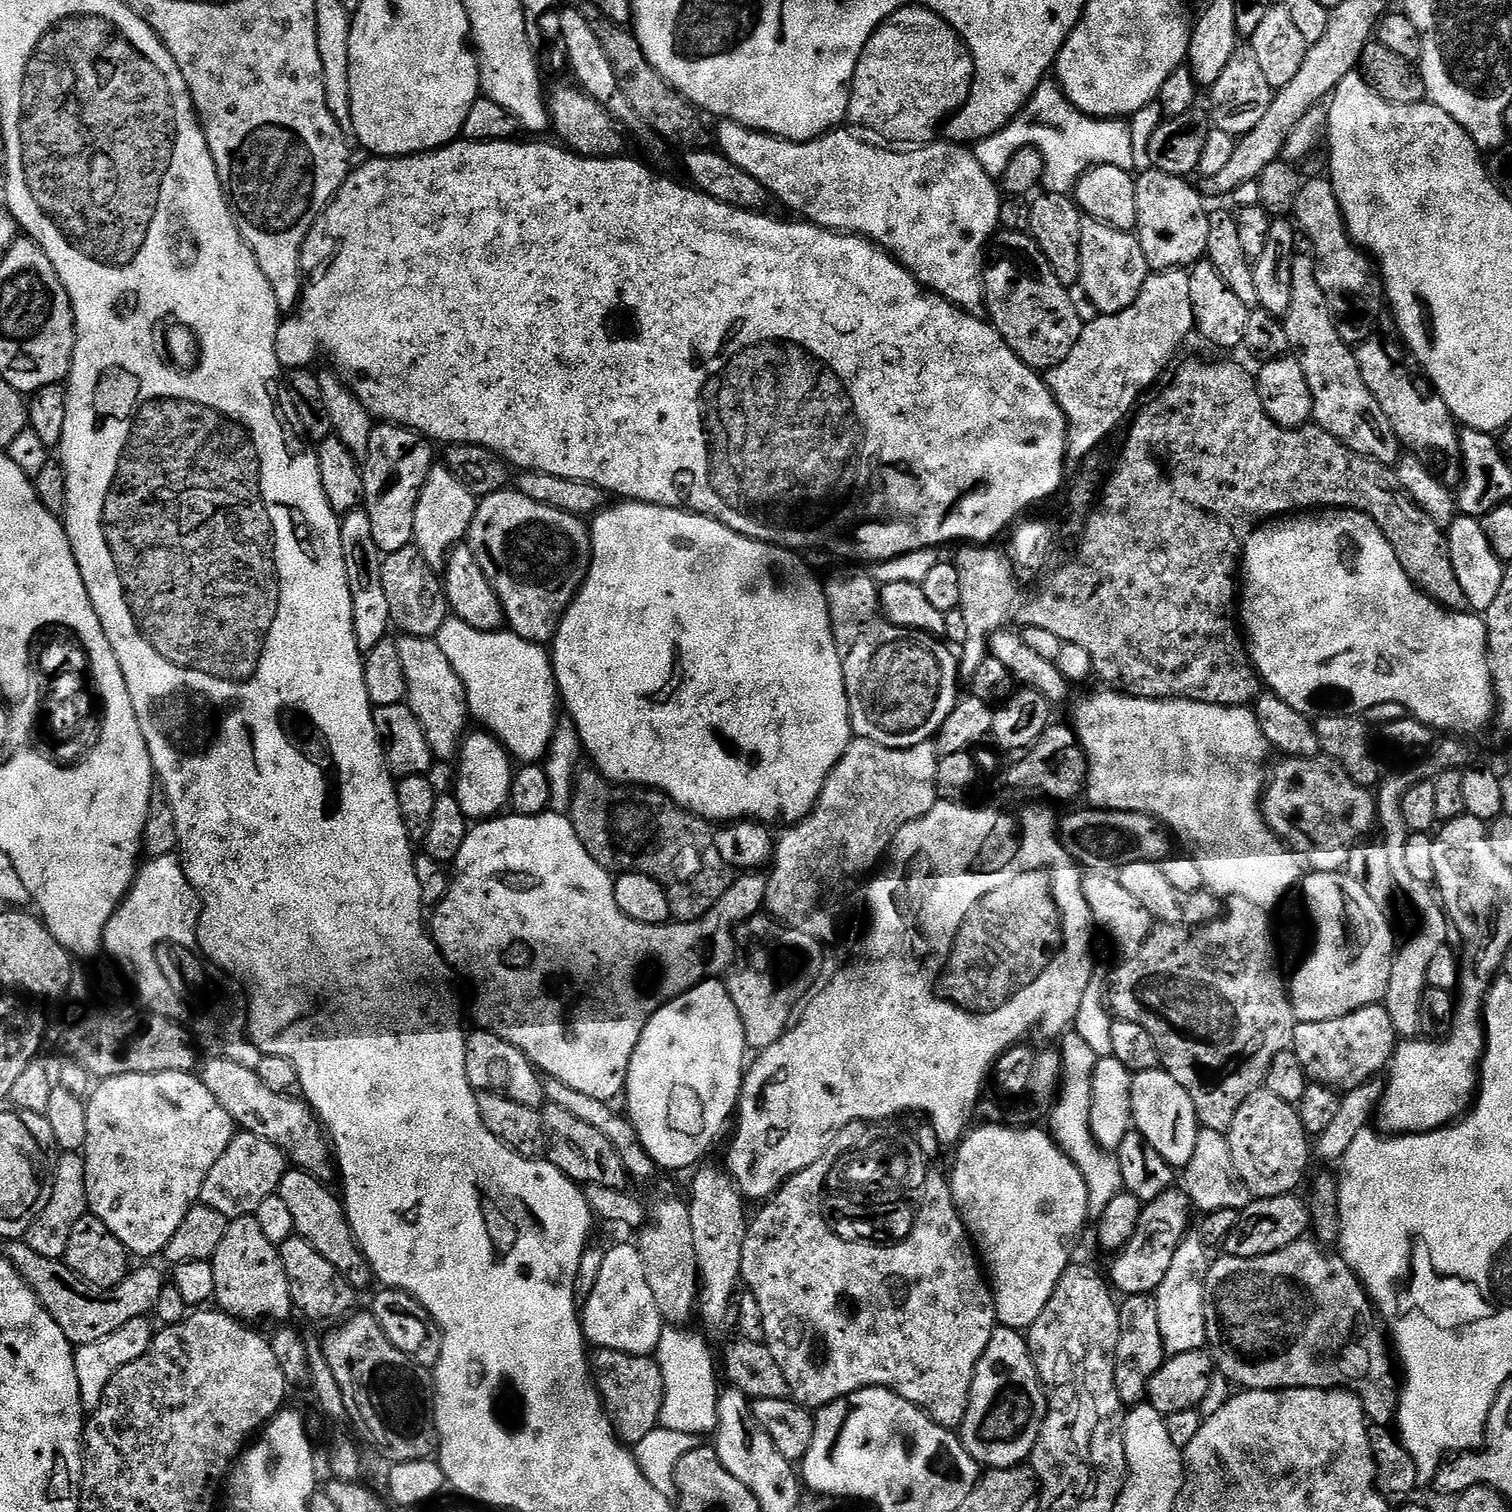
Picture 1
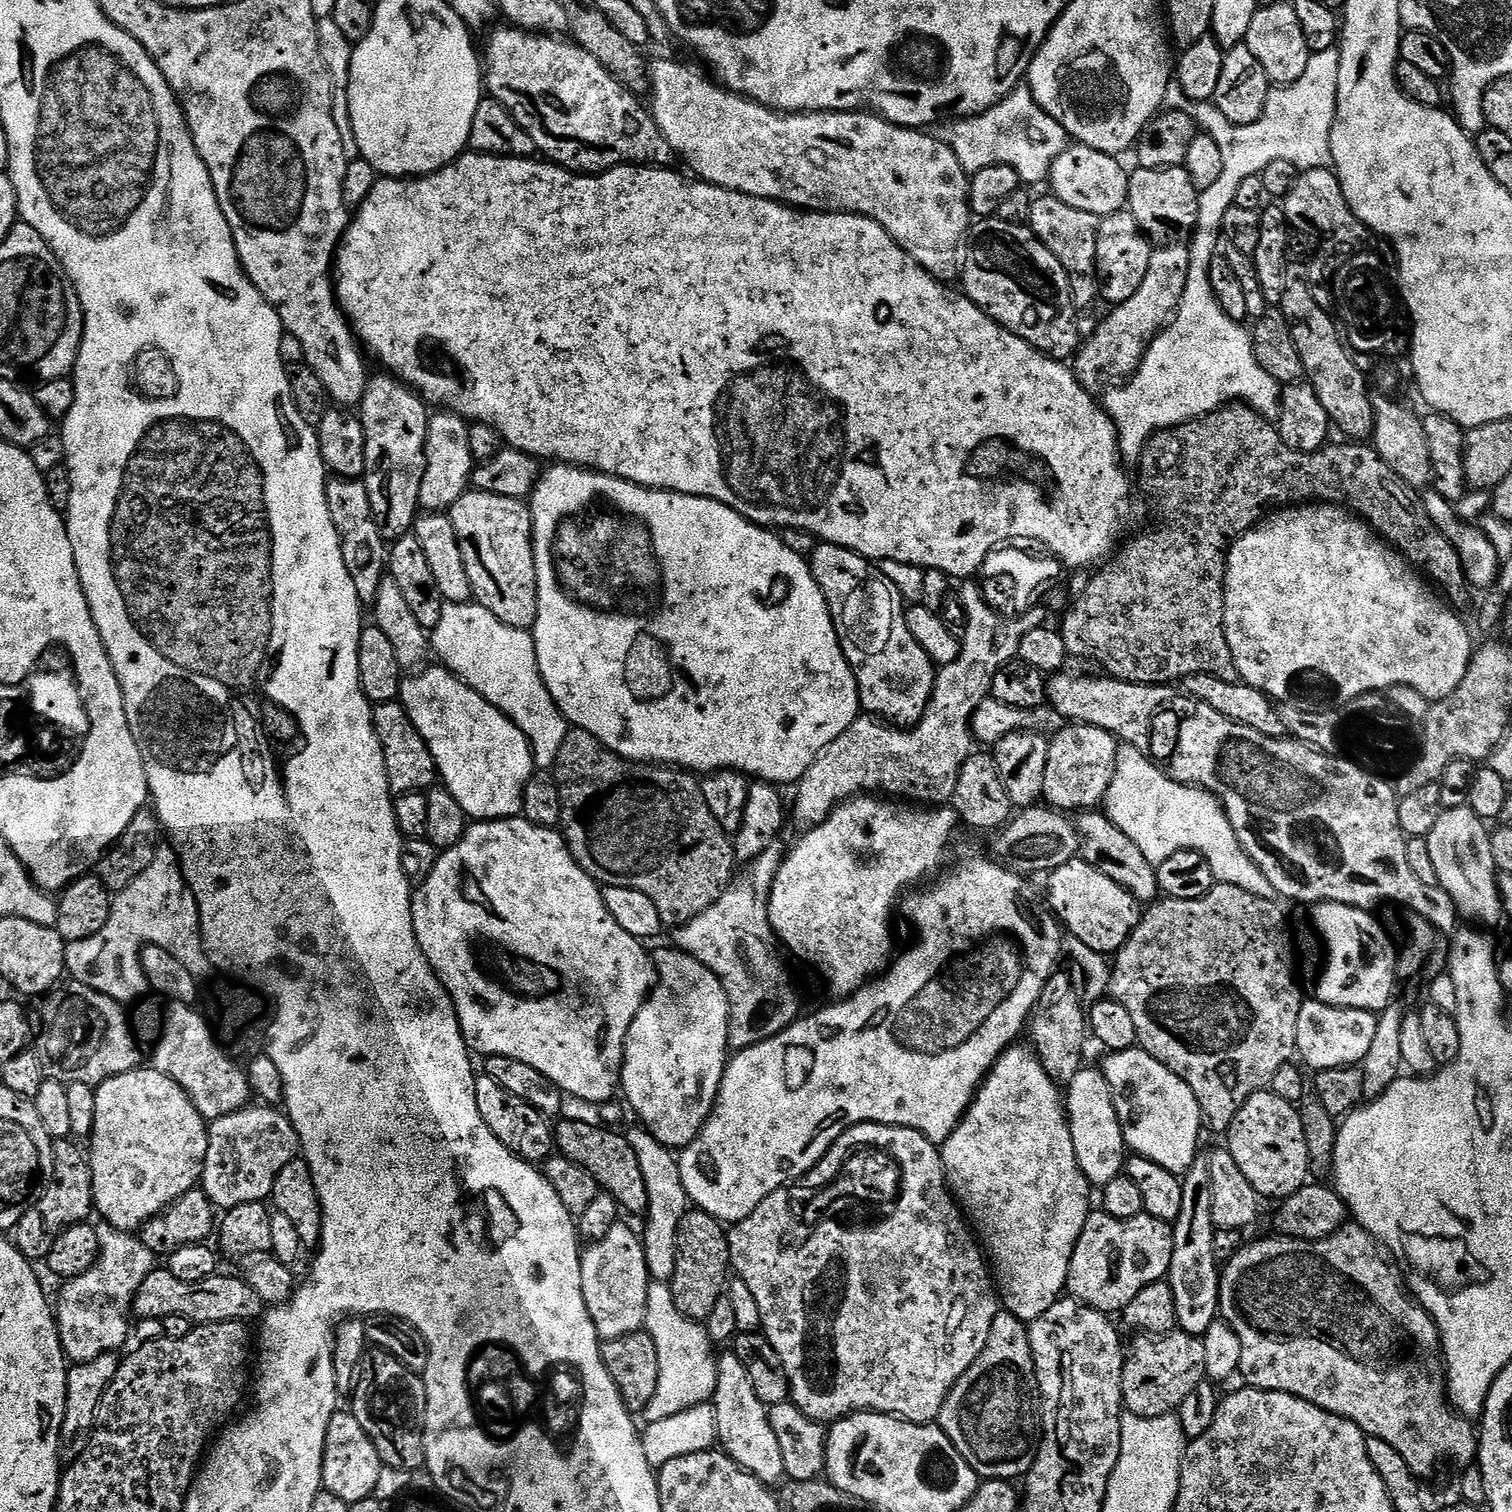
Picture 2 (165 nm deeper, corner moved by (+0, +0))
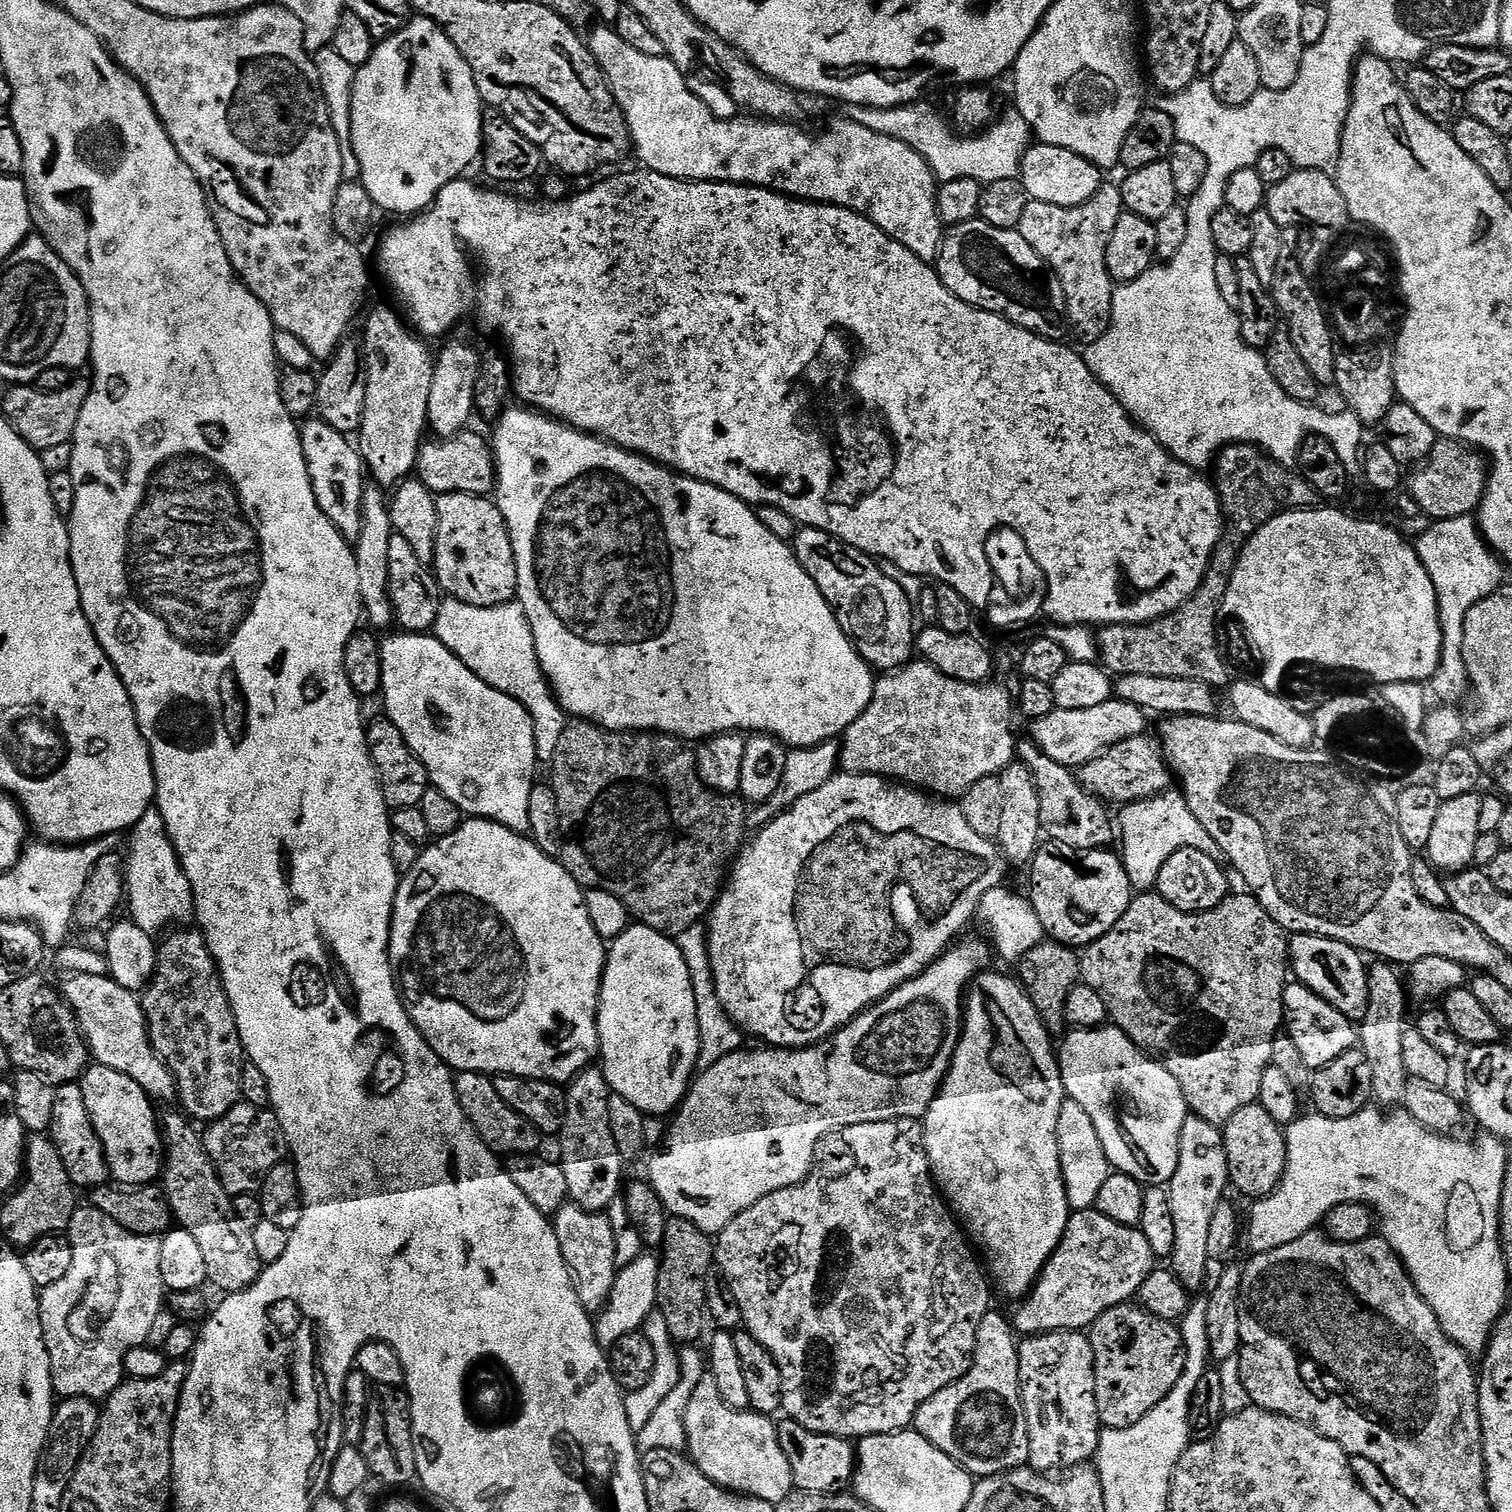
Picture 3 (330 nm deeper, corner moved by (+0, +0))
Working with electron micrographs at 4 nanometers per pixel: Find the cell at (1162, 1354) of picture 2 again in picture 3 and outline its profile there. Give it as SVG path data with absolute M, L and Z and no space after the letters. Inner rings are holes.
M1136 1302L1118 1304L1096 1319L1090 1329L1096 1351L1096 1397L1107 1419L1133 1424L1174 1390L1186 1361L1186 1346L1176 1327Z

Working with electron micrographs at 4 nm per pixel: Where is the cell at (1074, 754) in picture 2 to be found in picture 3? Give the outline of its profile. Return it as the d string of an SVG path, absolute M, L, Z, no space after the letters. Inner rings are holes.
M1151 734L1126 738L1110 746L1093 760L1083 764L1078 775L1093 796L1113 805L1120 804L1119 806L1135 804L1137 800L1148 800L1151 796L1169 791L1174 784L1174 772L1169 765L1166 749L1163 743Z

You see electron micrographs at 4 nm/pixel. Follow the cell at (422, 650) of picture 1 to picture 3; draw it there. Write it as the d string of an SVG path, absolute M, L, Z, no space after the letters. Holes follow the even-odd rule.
M372 482L364 489L362 498L362 530L354 541L354 551L358 562L358 594L360 606L367 623L373 629L393 627L394 611L390 600L390 538L394 534L390 500L385 489Z

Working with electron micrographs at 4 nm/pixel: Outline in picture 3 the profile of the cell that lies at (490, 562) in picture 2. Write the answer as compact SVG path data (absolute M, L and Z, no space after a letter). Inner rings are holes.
M446 492L437 495L438 530L436 531L436 554L434 571L440 587L449 597L467 604L478 604L489 608L494 604L504 604L517 595L516 559L514 546L506 522L495 499L474 492Z

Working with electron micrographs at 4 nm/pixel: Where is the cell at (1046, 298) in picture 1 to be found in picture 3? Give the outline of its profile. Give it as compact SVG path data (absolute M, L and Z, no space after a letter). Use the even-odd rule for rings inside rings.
M979 218L953 224L947 229L944 241L940 243L940 254L934 261L934 267L940 280L958 298L976 308L985 308L988 312L997 312L1005 316L1020 328L1029 328L1041 336L1049 338L1057 335L1056 331L1066 324L1066 294L1058 274L1044 259L1022 238L1015 228L999 228Z

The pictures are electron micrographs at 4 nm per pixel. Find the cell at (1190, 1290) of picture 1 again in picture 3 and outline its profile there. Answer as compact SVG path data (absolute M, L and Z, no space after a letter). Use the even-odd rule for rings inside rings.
M1189 1114L1182 1126L1180 1139L1180 1161L1178 1170L1170 1181L1170 1195L1172 1197L1172 1213L1176 1222L1176 1241L1172 1247L1171 1263L1180 1275L1180 1280L1189 1290L1205 1287L1205 1277L1208 1275L1210 1263L1210 1234L1214 1214L1218 1206L1225 1199L1224 1191L1230 1188L1230 1169L1228 1166L1228 1147L1224 1144L1224 1133L1219 1123L1213 1122L1206 1116Z

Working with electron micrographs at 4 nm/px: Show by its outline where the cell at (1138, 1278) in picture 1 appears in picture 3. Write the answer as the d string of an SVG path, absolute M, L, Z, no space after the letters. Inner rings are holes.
M1095 1206L1073 1211L1068 1217L1062 1242L1049 1258L1036 1287L1023 1297L1019 1305L1021 1308L1017 1310L1016 1316L1014 1315L1014 1327L1017 1333L1025 1337L1061 1330L1091 1329L1096 1319L1106 1310L1131 1301L1157 1264L1156 1251L1152 1249L1146 1234L1139 1227L1110 1218Z

